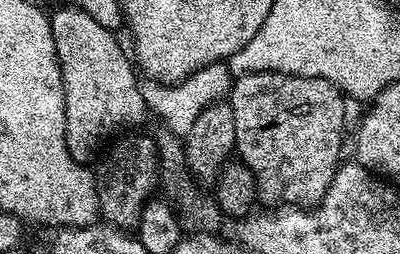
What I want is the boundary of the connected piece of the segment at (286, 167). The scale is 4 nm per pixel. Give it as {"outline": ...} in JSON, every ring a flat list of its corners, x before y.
{"outline":[[251,72,235,77,230,103,234,110,235,155,256,176,259,199,265,200,268,206,295,206,305,210,319,204,342,163,344,93,322,78,291,76,281,72]]}

